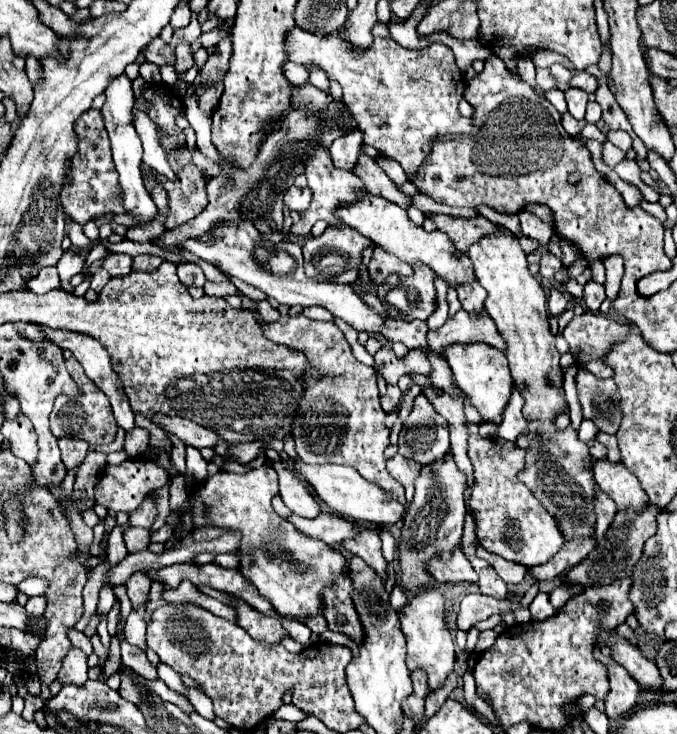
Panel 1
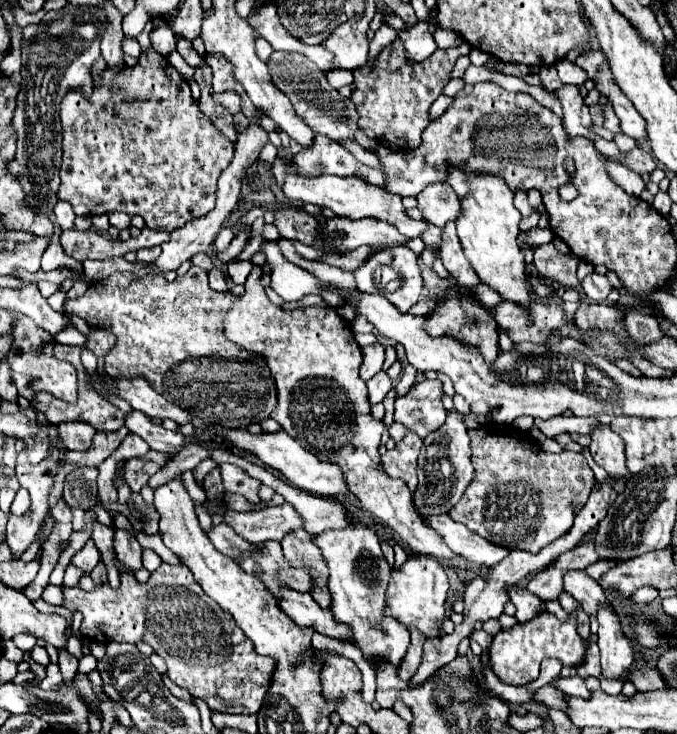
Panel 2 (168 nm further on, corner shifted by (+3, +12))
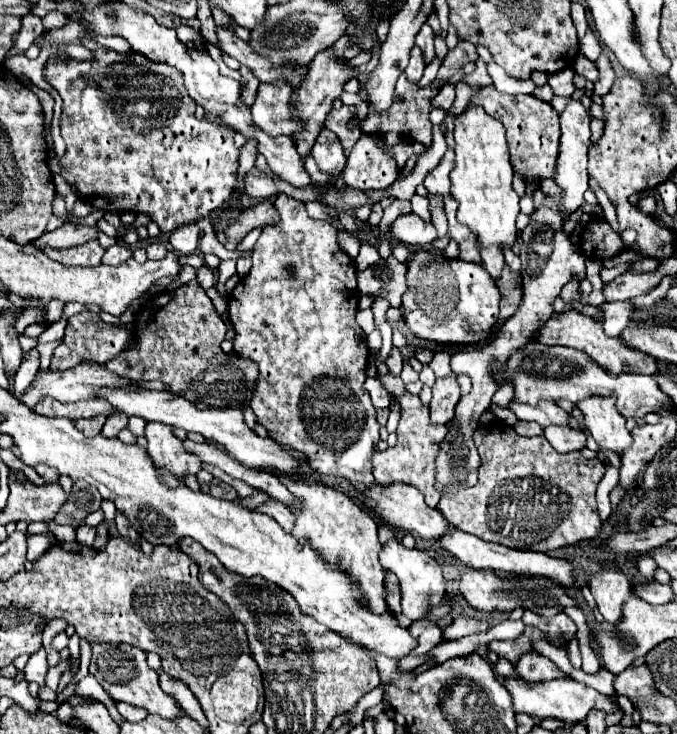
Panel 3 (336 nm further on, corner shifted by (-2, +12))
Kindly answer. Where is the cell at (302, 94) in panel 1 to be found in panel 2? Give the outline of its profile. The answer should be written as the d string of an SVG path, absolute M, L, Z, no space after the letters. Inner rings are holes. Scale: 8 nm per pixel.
M273 52L267 60L267 68L273 76L273 84L277 84L277 88L289 96L297 116L301 116L301 120L305 120L305 124L309 124L315 132L333 140L351 138L355 134L359 128L359 114L353 102L349 98L341 98L339 92L329 86L325 74L313 62L309 62L307 56L301 56L301 52Z

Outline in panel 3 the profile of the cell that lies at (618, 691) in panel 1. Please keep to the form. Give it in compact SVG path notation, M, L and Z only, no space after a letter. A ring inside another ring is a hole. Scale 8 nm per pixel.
M602 570L590 578L588 586L604 620L616 626L622 620L622 604L632 596L626 576L616 570Z

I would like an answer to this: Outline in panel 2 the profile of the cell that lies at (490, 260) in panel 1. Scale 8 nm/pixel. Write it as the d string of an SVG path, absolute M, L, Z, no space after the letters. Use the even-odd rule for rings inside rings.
M465 172L469 192L461 198L461 216L457 218L457 234L467 260L473 264L481 282L497 290L503 300L511 300L519 306L529 306L533 300L531 286L525 280L525 260L517 242L521 214L513 206L513 190L493 174Z

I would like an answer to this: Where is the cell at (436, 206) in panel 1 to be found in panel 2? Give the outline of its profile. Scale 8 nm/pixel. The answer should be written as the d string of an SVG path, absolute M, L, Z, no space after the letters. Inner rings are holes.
M317 134L317 140L313 140L313 148L303 148L295 156L295 166L299 174L311 178L321 174L335 174L335 176L363 174L369 180L369 184L383 182L383 176L377 174L377 170L371 168L371 172L365 172L367 170L365 164L359 164L345 148L341 148L337 142L321 134Z

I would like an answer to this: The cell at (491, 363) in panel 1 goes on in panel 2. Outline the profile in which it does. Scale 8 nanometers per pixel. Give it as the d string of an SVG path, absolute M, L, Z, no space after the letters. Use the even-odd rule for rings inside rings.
M451 288L447 290L445 298L437 298L437 306L425 318L425 332L429 332L429 336L451 336L455 340L463 340L467 344L477 346L489 366L495 362L499 354L497 324L493 316L489 316L485 306L467 288Z

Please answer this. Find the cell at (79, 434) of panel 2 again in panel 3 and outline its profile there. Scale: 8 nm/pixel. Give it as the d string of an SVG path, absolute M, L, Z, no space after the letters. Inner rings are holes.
M94 416L94 418L88 418L88 420L76 420L74 424L86 438L92 438L92 436L100 434L104 422L106 422L106 416Z

